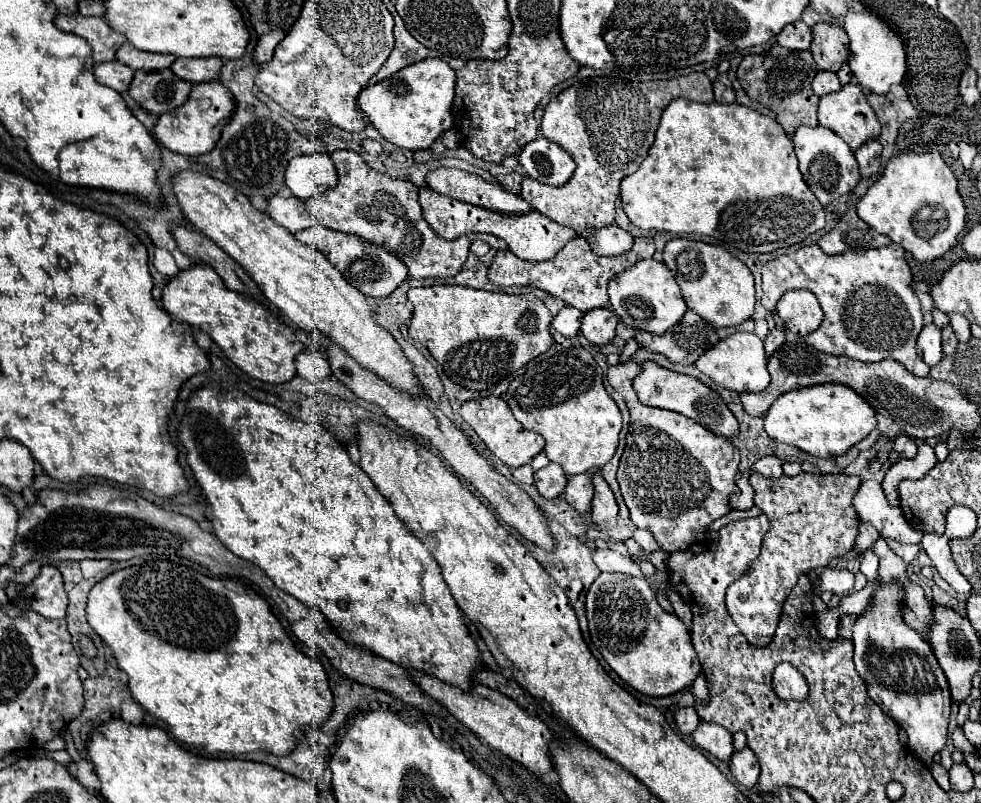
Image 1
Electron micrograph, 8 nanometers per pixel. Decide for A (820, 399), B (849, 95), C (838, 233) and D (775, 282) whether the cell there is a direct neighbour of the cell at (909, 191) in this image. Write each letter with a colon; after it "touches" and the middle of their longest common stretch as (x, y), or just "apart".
A: apart
B: apart
C: touches (871, 226)
D: touches (899, 245)

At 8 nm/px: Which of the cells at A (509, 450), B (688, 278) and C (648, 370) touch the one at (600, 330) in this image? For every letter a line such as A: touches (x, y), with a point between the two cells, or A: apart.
A: apart
B: apart
C: apart

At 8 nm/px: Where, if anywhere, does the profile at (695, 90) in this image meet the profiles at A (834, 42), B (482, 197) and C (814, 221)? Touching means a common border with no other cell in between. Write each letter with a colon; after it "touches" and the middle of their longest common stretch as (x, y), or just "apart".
A: apart
B: touches (525, 201)
C: touches (655, 133)

